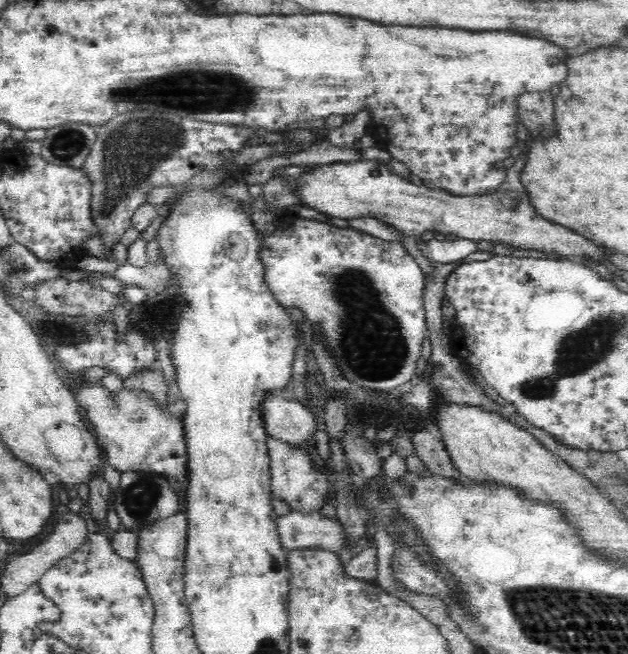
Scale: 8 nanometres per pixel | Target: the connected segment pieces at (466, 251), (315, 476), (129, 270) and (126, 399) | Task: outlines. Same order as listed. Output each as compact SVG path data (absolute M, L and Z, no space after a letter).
M431 240L429 243L422 243L419 247L425 256L440 264L459 264L466 256L477 250L478 241L456 240L437 241Z
M272 437L269 438L268 448L271 458L273 496L287 500L294 511L312 512L312 510L319 510L323 506L325 494L330 490L328 484L332 470L326 472L323 464L318 466L313 463L310 454L304 453L302 449L290 448L286 443Z
M162 261L155 264L148 263L144 268L136 268L130 264L121 265L112 273L114 278L121 280L125 285L137 284L151 292L163 292L172 280L170 271Z
M100 385L74 388L77 402L87 411L89 420L96 428L97 438L102 441L108 464L122 473L126 470L154 470L184 482L186 470L186 441L182 423L167 410L160 411L142 395L122 389L115 396L108 394Z

